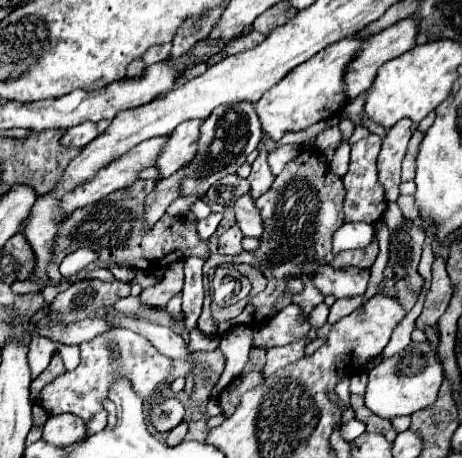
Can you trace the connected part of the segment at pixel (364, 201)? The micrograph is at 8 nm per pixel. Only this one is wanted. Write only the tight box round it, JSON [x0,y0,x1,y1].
[343,135,385,223]

